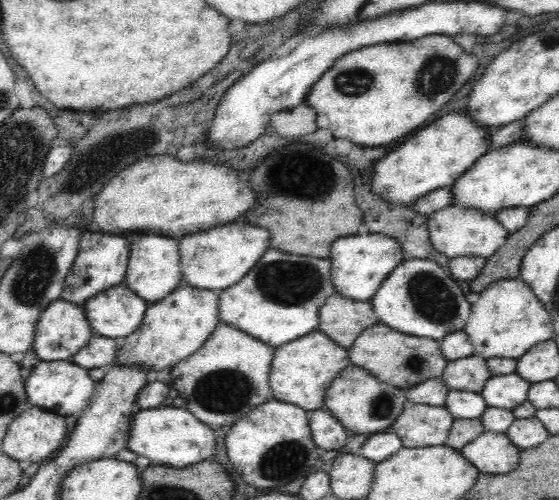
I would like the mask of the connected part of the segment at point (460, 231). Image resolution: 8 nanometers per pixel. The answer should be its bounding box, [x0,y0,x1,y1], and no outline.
[427,203,510,260]

